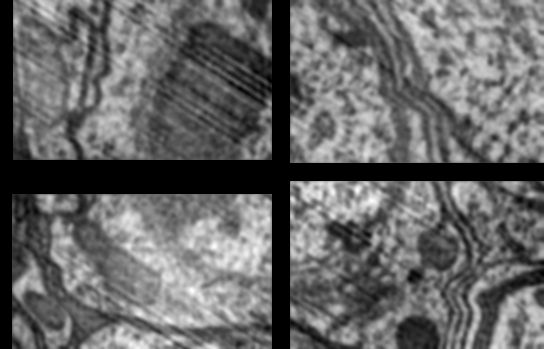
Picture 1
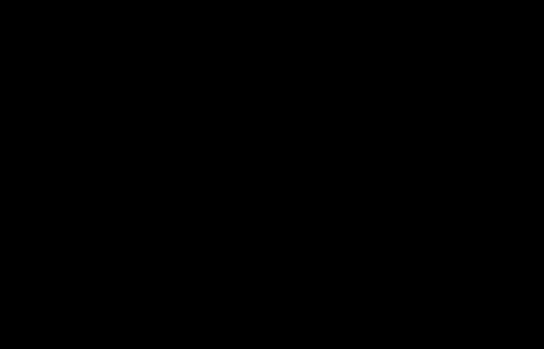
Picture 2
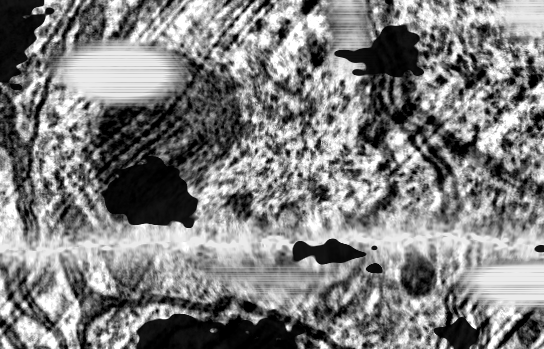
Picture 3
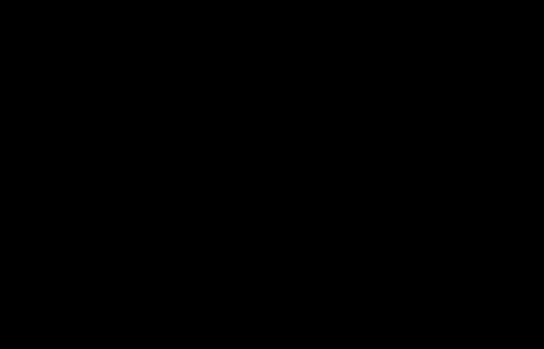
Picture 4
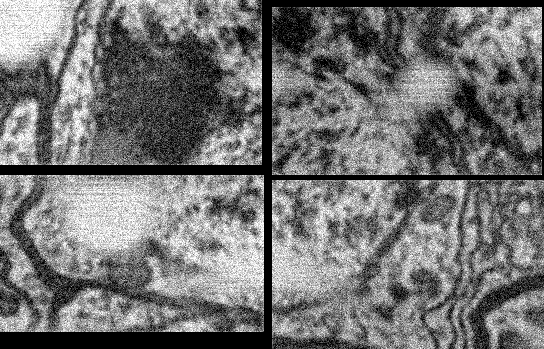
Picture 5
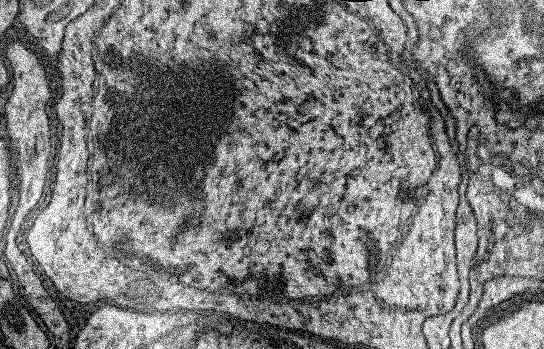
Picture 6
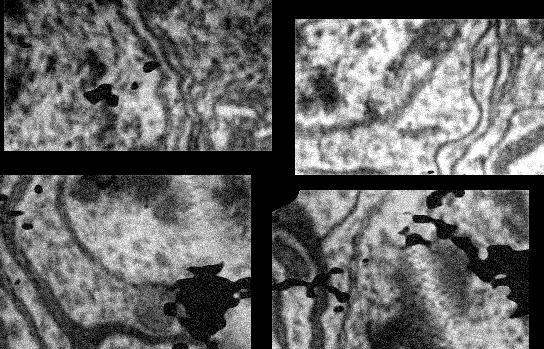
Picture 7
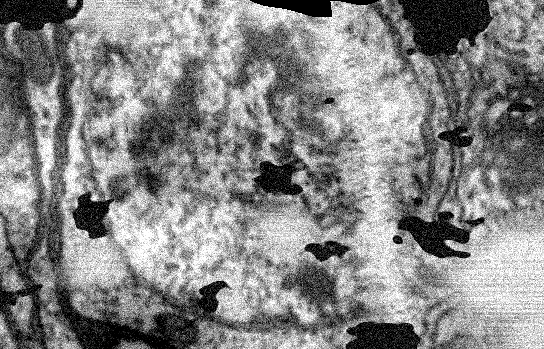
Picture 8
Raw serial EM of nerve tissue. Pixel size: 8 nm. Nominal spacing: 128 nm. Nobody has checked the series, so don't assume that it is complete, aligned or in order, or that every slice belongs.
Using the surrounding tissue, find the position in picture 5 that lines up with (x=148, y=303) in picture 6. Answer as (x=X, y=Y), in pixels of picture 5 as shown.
(x=144, y=292)

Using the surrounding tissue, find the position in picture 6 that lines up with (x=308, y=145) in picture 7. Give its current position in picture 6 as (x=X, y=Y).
(x=297, y=315)

